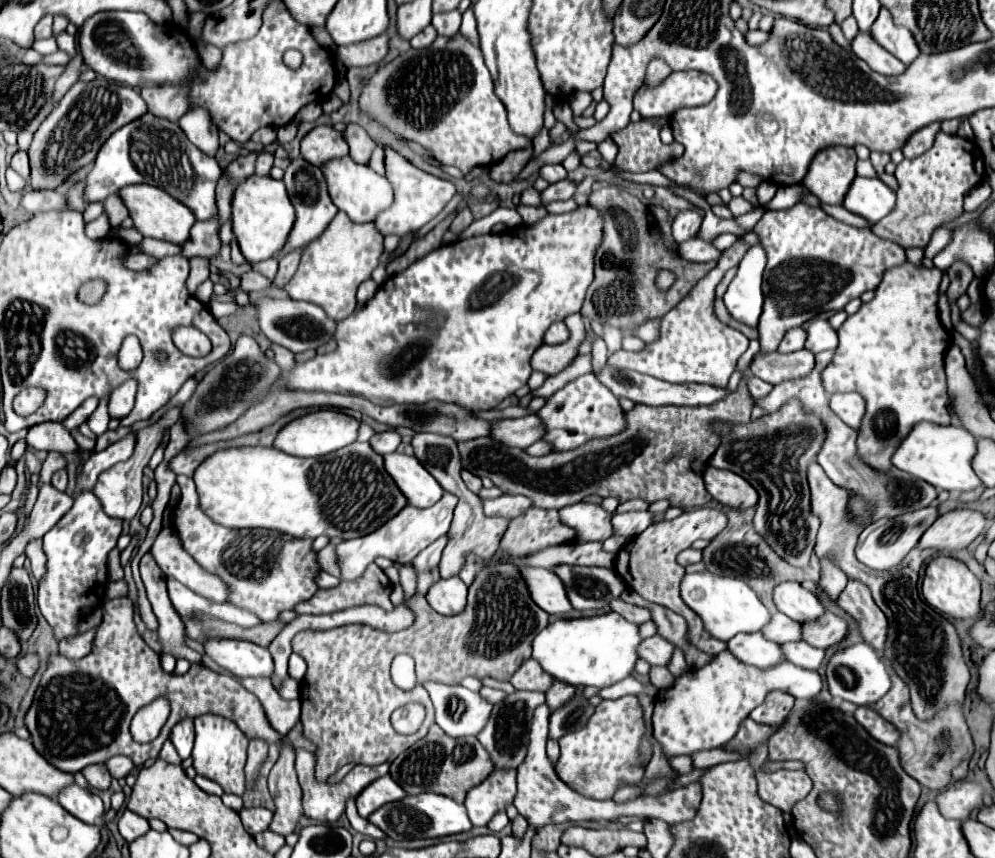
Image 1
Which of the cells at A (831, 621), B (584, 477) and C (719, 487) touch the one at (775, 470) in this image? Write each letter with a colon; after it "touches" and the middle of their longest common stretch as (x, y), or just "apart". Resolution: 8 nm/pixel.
A: apart
B: touches (720, 436)
C: touches (741, 477)

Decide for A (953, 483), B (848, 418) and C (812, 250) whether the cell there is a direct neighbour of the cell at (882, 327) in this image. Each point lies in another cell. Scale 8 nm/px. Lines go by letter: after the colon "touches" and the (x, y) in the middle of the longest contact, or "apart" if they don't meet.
A: touches (911, 429)
B: touches (861, 397)
C: touches (888, 269)

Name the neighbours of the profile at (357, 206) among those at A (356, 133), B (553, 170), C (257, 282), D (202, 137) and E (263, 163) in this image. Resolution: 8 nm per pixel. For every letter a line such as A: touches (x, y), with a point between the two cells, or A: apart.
A: touches (356, 161)
B: apart
C: apart
D: apart
E: apart

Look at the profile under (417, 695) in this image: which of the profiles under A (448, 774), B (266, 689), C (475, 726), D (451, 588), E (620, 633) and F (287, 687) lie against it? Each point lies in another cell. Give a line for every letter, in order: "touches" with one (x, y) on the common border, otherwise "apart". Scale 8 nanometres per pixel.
A: touches (413, 744)
B: touches (300, 709)
C: touches (430, 697)
D: touches (442, 613)
E: touches (535, 636)
F: touches (301, 689)

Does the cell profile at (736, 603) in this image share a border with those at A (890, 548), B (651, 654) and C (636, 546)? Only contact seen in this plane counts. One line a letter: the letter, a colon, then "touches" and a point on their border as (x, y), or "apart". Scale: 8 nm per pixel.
A: apart
B: apart
C: touches (696, 613)

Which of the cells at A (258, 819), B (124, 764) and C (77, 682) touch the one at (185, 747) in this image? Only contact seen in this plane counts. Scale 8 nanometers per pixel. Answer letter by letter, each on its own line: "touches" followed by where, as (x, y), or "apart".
A: apart
B: apart
C: touches (177, 722)

